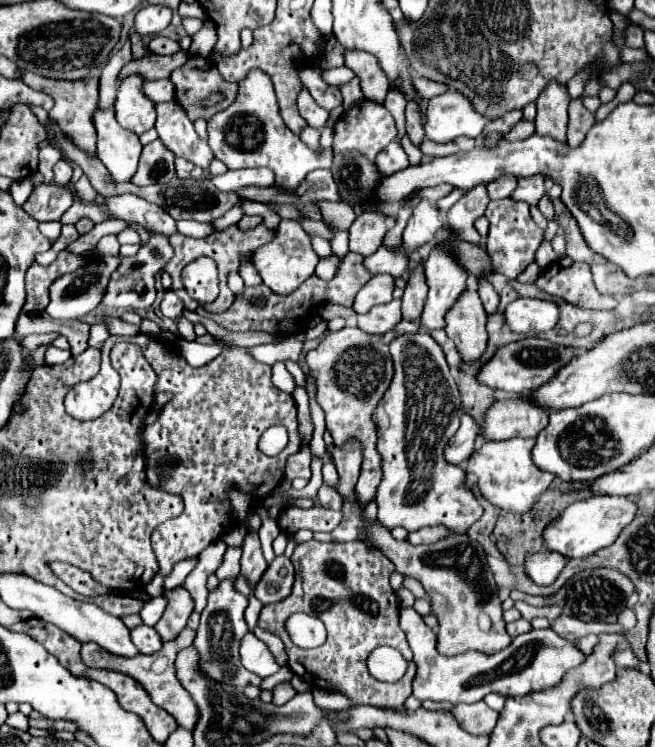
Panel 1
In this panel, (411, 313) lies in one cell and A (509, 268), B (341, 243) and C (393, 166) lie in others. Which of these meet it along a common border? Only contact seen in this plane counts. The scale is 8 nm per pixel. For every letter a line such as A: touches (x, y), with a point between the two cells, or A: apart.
A: apart
B: apart
C: apart

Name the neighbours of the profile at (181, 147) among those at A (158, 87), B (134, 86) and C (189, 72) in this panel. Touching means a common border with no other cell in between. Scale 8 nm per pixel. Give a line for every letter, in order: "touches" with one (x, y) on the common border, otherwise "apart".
A: touches (164, 101)
B: touches (155, 115)
C: touches (184, 110)

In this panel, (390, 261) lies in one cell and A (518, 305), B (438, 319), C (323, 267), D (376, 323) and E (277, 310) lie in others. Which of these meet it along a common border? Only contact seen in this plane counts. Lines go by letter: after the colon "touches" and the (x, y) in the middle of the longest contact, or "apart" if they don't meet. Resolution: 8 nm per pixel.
A: apart
B: apart
C: apart
D: apart
E: touches (365, 267)

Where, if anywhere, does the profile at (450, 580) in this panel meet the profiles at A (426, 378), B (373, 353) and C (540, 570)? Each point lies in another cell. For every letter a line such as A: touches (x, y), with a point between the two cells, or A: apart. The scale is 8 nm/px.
A: touches (382, 524)
B: touches (359, 501)
C: apart

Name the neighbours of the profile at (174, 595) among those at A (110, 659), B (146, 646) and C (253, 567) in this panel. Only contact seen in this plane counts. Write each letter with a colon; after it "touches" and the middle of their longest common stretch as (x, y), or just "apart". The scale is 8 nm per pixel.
A: touches (177, 635)
B: touches (158, 633)
C: apart

